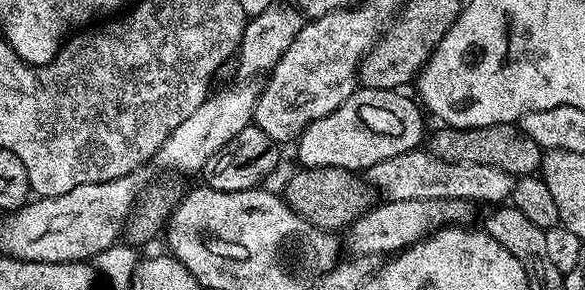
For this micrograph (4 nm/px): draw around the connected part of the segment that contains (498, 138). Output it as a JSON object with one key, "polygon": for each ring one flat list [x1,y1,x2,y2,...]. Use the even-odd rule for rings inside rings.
{"polygon":[[496,124,482,128,438,127,438,132,428,137,427,150,443,162,479,162,483,166,495,166,514,178,531,176,540,169,543,149,527,134,523,134,517,124]]}

